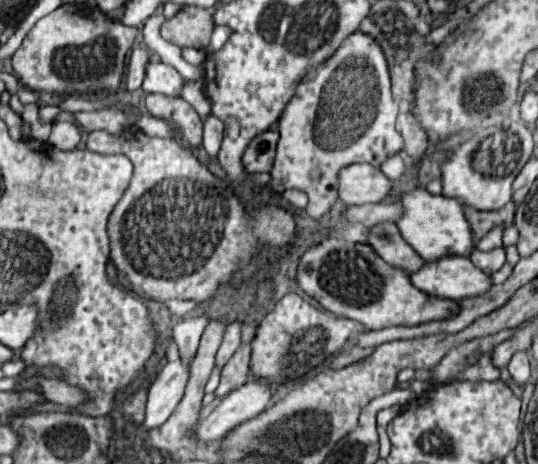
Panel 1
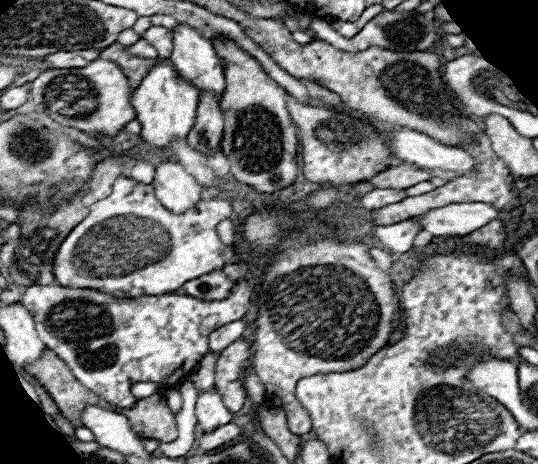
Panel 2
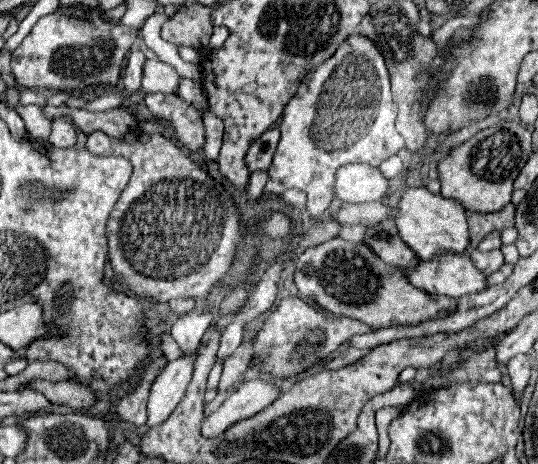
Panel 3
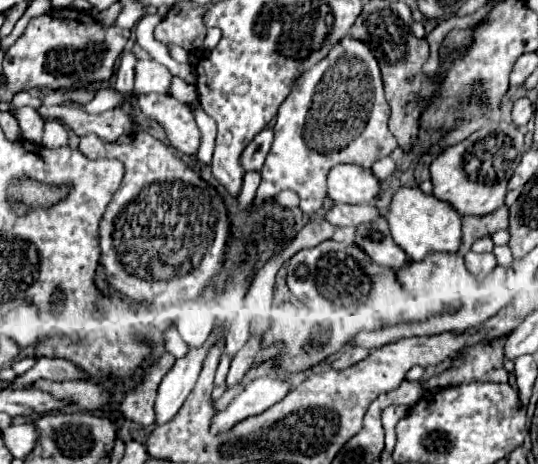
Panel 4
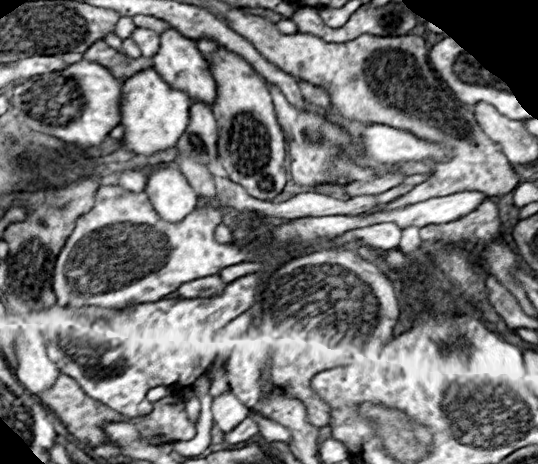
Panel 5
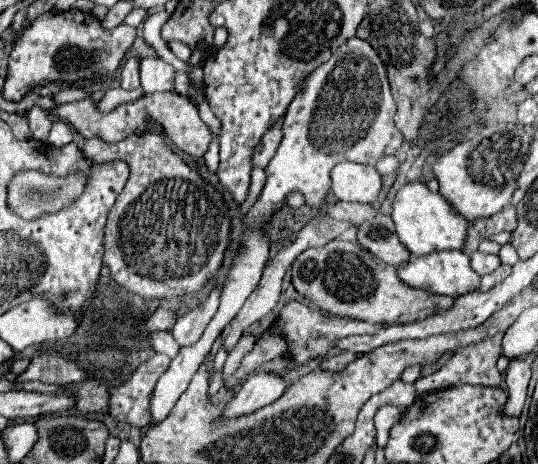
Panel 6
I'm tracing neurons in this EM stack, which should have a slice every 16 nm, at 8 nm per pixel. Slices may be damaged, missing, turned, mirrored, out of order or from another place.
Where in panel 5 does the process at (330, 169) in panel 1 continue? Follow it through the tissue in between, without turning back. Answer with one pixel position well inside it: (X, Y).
(121, 254)

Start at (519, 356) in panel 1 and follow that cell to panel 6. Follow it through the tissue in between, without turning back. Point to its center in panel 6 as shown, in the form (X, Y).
(519, 375)

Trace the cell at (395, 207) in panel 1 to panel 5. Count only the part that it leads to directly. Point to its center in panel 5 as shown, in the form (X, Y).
(199, 177)

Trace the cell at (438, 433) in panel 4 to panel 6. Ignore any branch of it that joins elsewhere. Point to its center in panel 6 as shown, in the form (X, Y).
(456, 431)

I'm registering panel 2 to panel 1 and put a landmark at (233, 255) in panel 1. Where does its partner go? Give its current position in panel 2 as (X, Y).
(309, 247)

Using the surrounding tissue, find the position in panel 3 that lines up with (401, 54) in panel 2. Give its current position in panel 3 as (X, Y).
(332, 444)

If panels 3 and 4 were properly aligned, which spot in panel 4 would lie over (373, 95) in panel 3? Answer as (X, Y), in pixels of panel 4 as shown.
(366, 96)

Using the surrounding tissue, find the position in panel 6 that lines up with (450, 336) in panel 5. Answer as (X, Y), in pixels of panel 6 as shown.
(68, 306)

